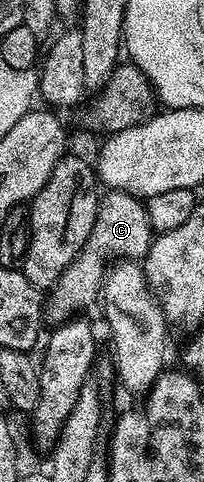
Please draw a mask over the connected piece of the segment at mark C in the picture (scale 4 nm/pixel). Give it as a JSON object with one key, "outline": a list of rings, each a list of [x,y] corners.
{"outline":[[[107,190],[98,200],[96,221],[92,225],[92,233],[80,249],[78,256],[60,273],[60,277],[49,288],[44,299],[44,315],[51,324],[65,323],[66,320],[75,318],[85,307],[99,302],[102,293],[102,282],[112,260],[142,261],[145,260],[148,249],[152,245],[156,232],[148,221],[146,204],[136,198],[132,193]]]}

